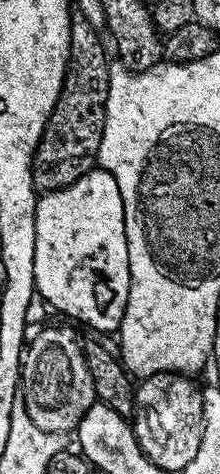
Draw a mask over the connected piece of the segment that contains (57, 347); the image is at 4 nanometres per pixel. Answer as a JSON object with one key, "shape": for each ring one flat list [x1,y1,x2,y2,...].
{"shape":[[46,327,34,340,27,342,20,364,20,394,27,407,28,417,34,426,46,430,48,433,70,433,78,426,78,422,88,413,88,409,96,401,92,375,88,373,86,353,83,344,66,327]]}

